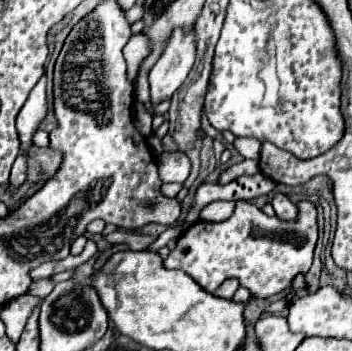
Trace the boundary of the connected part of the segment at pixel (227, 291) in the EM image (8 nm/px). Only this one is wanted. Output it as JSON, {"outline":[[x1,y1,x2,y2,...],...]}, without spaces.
{"outline":[[226,279,226,281,214,291,214,295,216,295,216,297,222,297,222,299,232,299,232,295,234,295,236,289,238,289,238,281,236,281,236,279]]}

